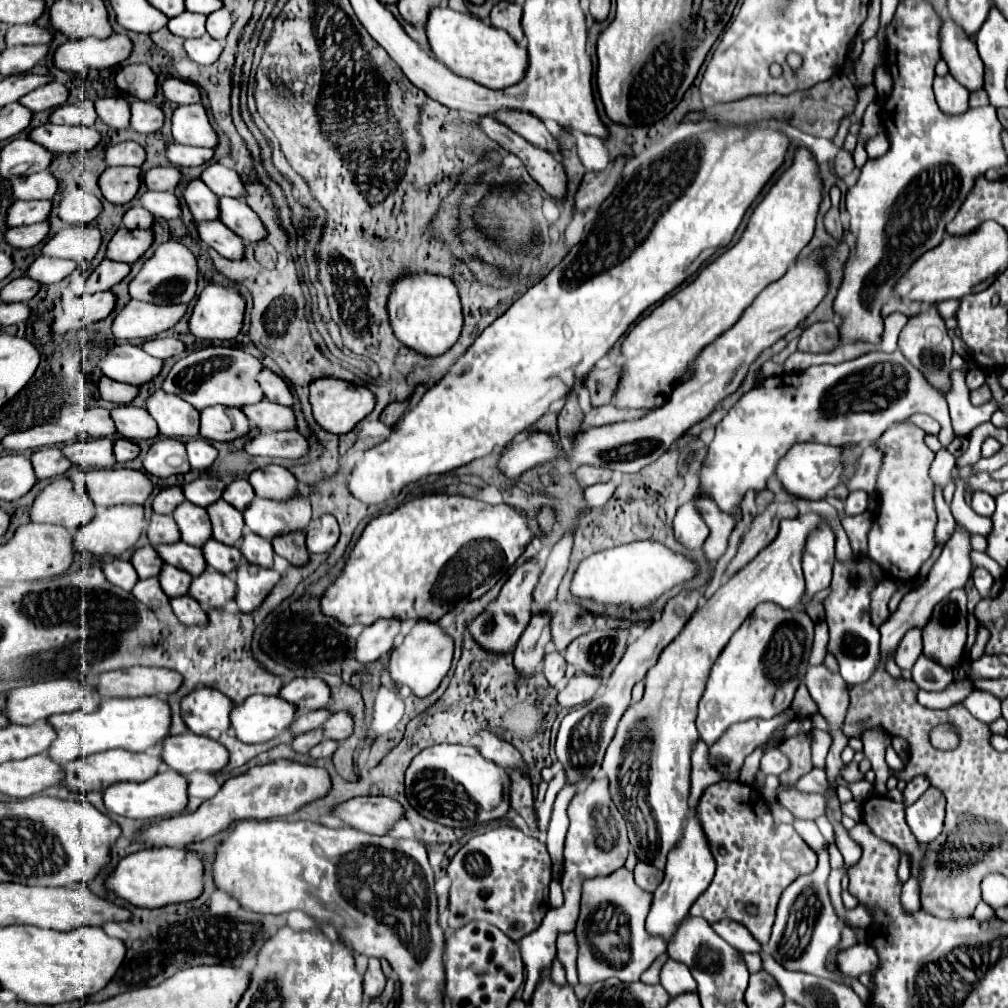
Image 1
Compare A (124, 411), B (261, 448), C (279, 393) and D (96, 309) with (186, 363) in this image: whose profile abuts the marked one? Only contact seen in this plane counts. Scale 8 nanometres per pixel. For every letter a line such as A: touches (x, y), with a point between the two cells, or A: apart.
A: apart
B: apart
C: touches (259, 384)
D: apart

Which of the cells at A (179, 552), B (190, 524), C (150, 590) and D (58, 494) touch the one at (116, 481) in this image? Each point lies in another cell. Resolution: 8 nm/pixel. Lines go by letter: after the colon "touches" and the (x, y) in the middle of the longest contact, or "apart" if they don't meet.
A: apart
B: apart
C: apart
D: touches (81, 492)

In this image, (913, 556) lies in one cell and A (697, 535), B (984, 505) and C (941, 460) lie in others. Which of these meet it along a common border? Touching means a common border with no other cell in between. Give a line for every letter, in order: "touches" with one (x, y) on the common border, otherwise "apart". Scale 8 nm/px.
A: touches (888, 428)
B: apart
C: touches (929, 470)

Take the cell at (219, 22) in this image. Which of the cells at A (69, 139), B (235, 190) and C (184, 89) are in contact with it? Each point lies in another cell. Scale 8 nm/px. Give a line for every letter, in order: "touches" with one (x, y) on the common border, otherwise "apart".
A: apart
B: apart
C: apart

